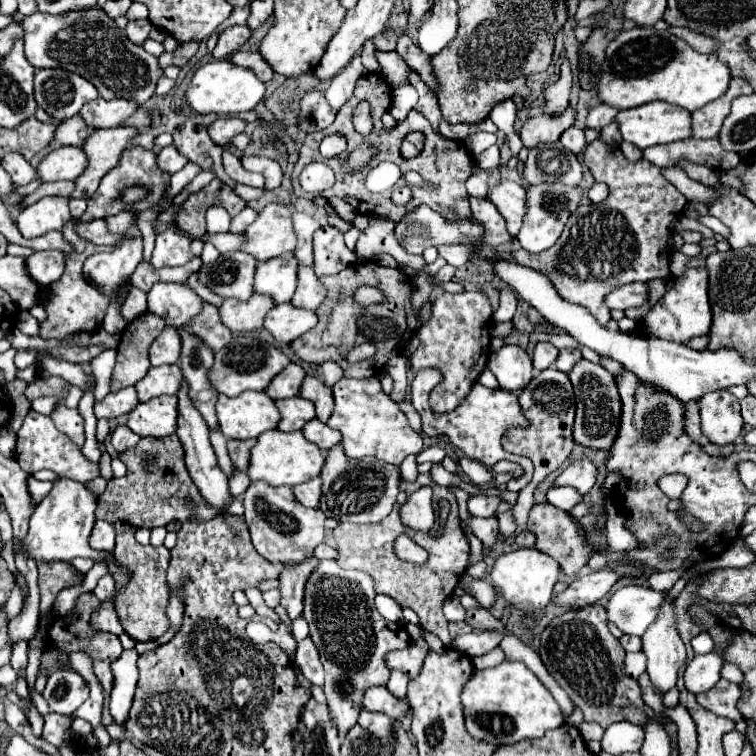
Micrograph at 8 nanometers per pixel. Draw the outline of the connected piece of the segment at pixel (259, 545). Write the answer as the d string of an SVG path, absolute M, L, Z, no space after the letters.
M251 483L243 495L245 521L255 551L273 565L303 563L315 555L315 547L325 539L325 513L321 509L303 507L291 487L273 487L269 483Z

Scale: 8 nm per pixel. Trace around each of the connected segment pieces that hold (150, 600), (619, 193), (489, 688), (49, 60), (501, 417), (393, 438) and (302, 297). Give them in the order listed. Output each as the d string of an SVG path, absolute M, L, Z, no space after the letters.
M115 523L117 529L117 545L115 545L115 557L119 563L125 563L131 571L131 583L125 587L125 591L117 597L117 613L119 621L125 629L125 633L135 641L155 641L169 631L171 623L165 613L169 605L169 591L165 581L165 571L169 565L169 549L165 545L153 547L153 545L141 545L135 541L135 527L129 527L129 523Z
M595 139L585 147L583 155L593 179L609 187L609 197L599 205L577 207L557 243L547 251L533 255L519 249L513 253L513 259L519 265L547 275L563 299L585 305L597 321L605 325L611 319L611 309L605 305L605 297L613 289L633 281L671 277L669 257L673 249L667 241L687 199L661 175L659 167L645 159L635 163L627 161L617 145L607 145L605 141Z
M503 661L497 667L475 671L469 683L463 687L461 701L465 705L465 727L467 731L495 745L509 745L523 739L539 739L545 731L557 729L565 723L563 713L549 693L549 689L537 679L525 663Z
M99 7L69 11L65 15L35 13L31 17L13 15L25 29L25 57L33 67L61 67L91 81L103 99L125 97L145 103L153 97L155 87L163 71L157 65L157 57L149 55L143 47L133 45L125 31L115 27L107 13Z
M428 368L420 371L415 379L411 383L411 396L413 407L417 409L417 413L421 415L421 421L423 421L423 433L429 435L429 437L439 437L439 435L445 435L449 437L449 441L459 447L469 459L475 459L483 465L495 465L499 461L511 461L511 463L517 463L521 469L523 469L523 477L519 479L513 479L507 483L507 489L509 491L521 491L525 485L529 485L531 477L533 477L533 463L527 459L527 457L519 457L519 455L513 455L513 453L507 453L503 451L501 447L501 439L503 439L503 433L509 429L509 427L525 427L525 415L521 411L521 405L519 405L519 399L515 393L509 393L509 391L503 391L503 389L487 389L485 385L477 382L473 385L471 393L467 395L467 399L451 413L443 413L443 415L433 415L431 409L429 409L429 388L433 388L438 380L437 369Z
M377 377L359 381L359 379L341 379L333 385L335 411L329 417L329 427L341 431L343 449L351 459L377 457L385 463L399 465L409 455L419 455L423 451L423 439L415 433L407 417L401 413L399 405L391 401L383 391Z
M299 267L297 275L299 275L299 285L291 303L303 309L317 309L327 295L323 283L319 281L319 277L311 267Z

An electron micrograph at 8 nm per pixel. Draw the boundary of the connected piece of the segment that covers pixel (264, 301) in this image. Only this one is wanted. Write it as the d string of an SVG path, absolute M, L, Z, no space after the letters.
M253 295L245 303L239 299L225 299L221 307L221 321L231 331L251 331L261 329L267 311L273 307L273 299L267 295Z

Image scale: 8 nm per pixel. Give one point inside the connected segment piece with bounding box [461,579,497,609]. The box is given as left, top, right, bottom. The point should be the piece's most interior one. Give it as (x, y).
(486, 594)

